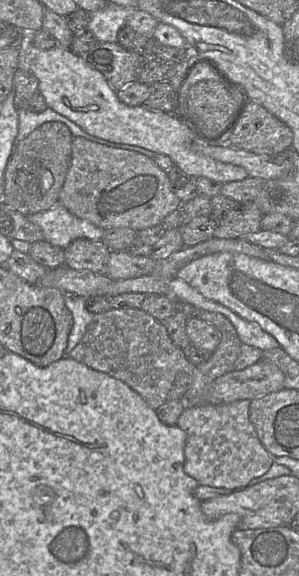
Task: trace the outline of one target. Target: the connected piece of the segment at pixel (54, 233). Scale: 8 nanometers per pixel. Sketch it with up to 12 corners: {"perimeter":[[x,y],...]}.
{"perimeter":[[60,203],[28,215],[44,241],[63,249],[105,232]]}

